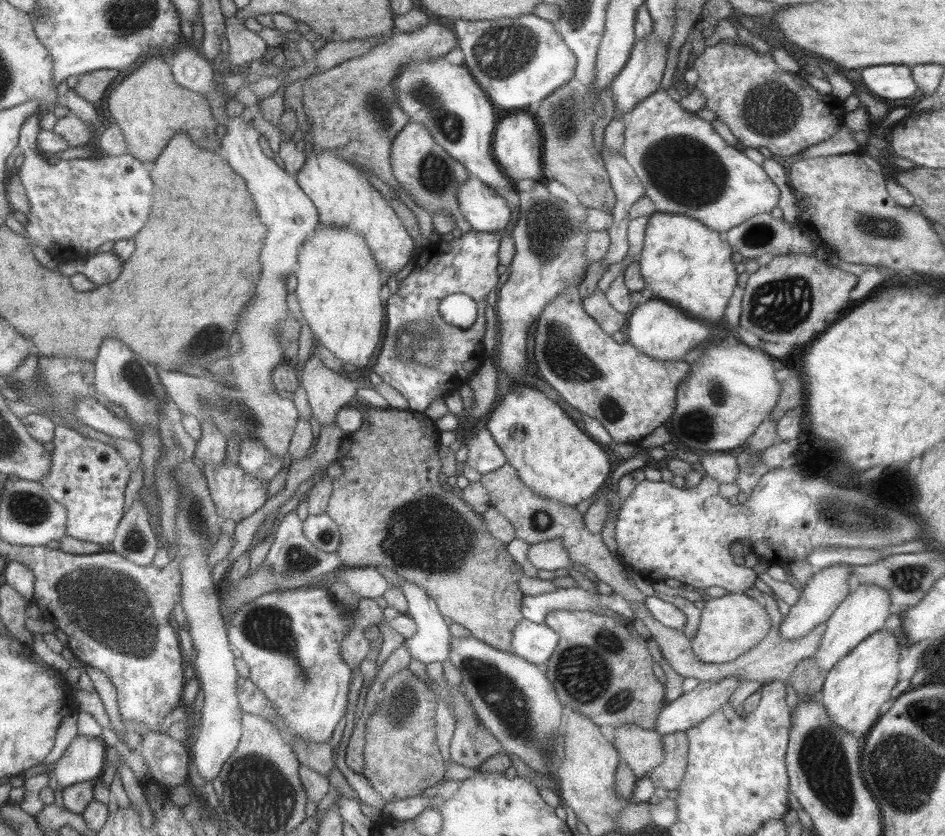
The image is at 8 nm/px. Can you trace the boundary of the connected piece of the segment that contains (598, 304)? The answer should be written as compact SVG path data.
M596 289L594 293L583 300L584 310L602 327L606 334L622 330L626 324L626 314L618 312L607 300L605 293Z

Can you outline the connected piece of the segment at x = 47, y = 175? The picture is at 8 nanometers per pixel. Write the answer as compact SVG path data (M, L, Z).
M36 113L31 114L19 132L17 153L24 156L24 164L17 169L31 202L31 211L26 214L29 221L22 225L25 227L29 245L37 244L45 248L51 256L58 261L87 259L94 255L94 249L104 242L118 242L120 239L135 236L136 232L144 226L144 220L150 214L150 204L154 183L148 176L150 165L143 163L130 154L110 157L101 155L90 159L76 158L64 163L62 166L50 165L42 155L37 142L37 134L41 131L40 121Z

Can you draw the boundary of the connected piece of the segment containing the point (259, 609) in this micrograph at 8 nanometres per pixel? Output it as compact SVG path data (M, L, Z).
M302 586L296 589L272 591L255 598L252 602L242 605L235 613L233 621L230 622L230 625L228 625L227 628L230 644L234 647L237 655L241 656L250 667L250 680L270 699L275 713L279 714L281 721L284 721L287 724L287 732L282 734L282 736L284 736L284 739L288 740L288 742L290 742L294 737L298 737L303 741L312 741L313 743L324 743L330 740L332 732L334 732L336 724L338 724L338 721L344 715L346 705L348 704L348 693L352 670L342 660L342 655L339 651L342 641L348 635L348 622L345 621L345 618L341 618L341 614L337 612L337 608L335 608L333 602L334 599L332 599L330 591L317 589L315 586Z

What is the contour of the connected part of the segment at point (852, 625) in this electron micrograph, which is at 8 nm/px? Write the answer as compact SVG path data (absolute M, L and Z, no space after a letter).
M866 583L856 585L844 599L840 606L832 613L826 622L826 633L822 637L822 643L817 653L813 656L823 670L824 677L831 668L854 649L862 640L866 640L870 634L875 634L884 628L886 620L891 614L890 593L878 585Z

